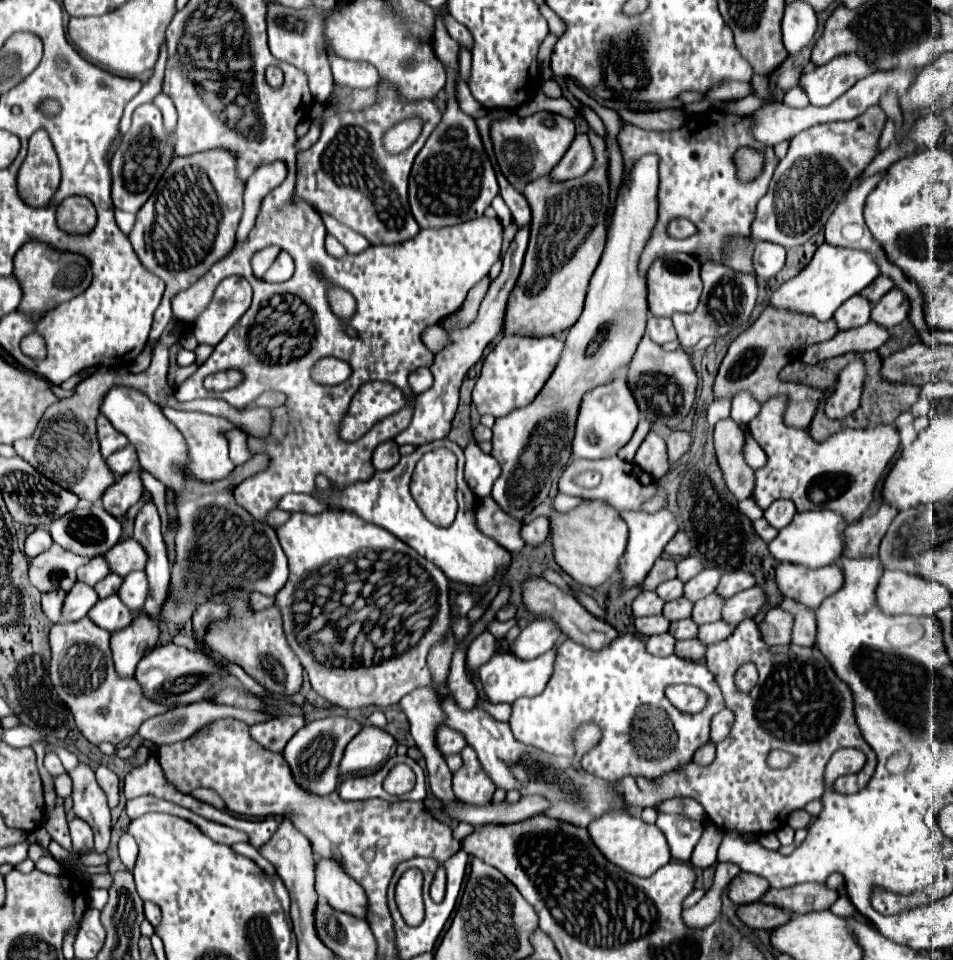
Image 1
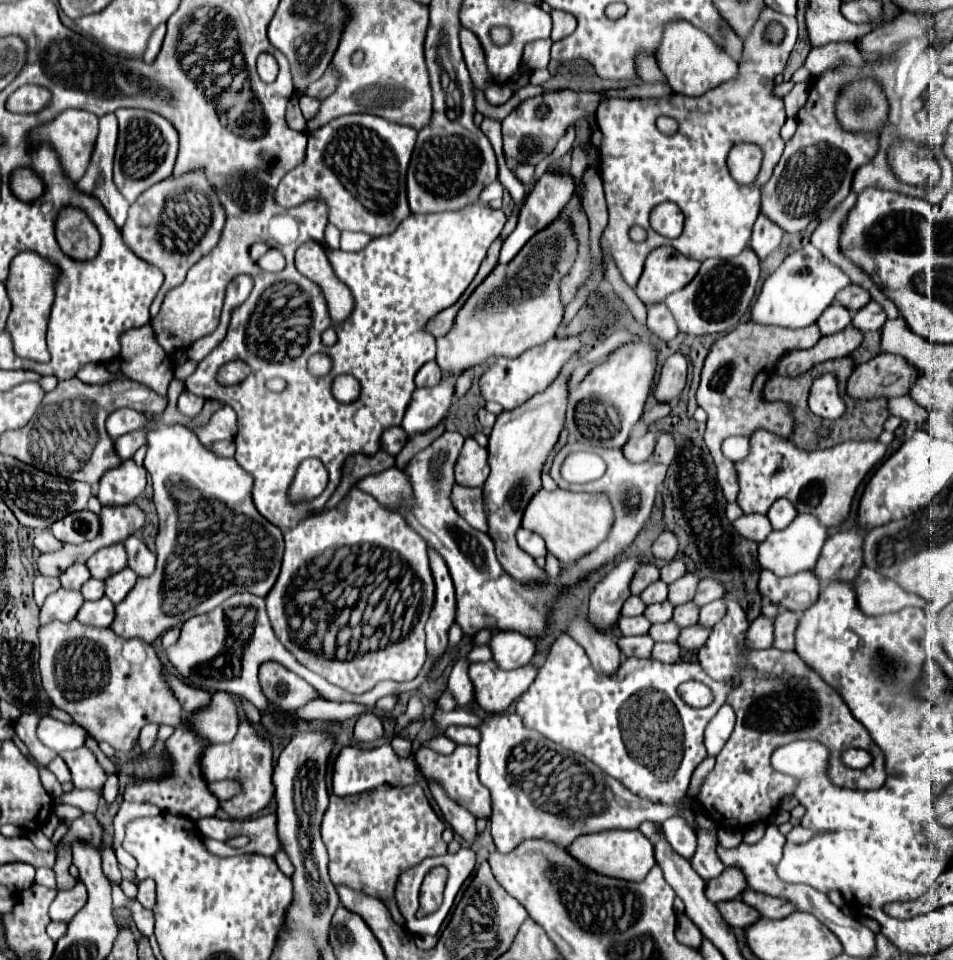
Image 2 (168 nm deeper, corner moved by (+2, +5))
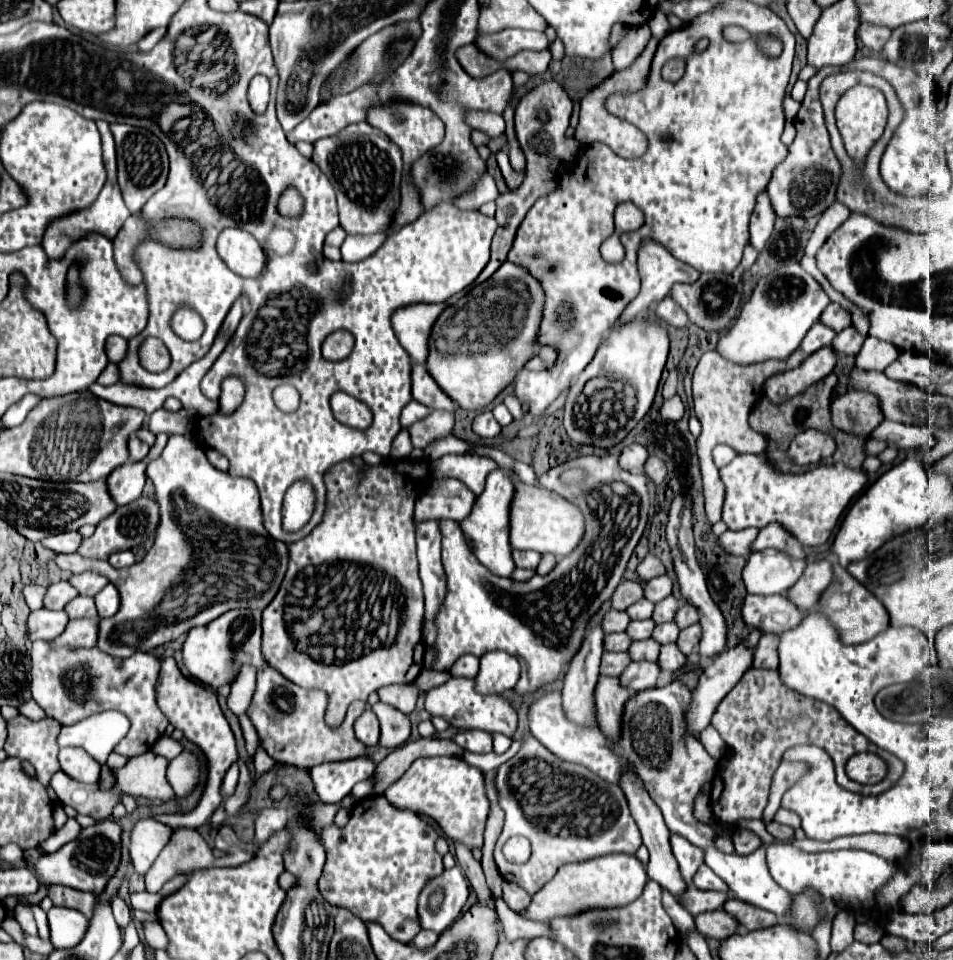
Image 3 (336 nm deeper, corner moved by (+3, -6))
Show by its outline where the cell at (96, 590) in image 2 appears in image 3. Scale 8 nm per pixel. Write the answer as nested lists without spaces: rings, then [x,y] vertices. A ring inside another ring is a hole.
[[[77,596],[75,600],[71,600],[67,606],[67,614],[69,618],[83,618],[83,616],[97,616],[97,608],[95,608],[95,600],[87,598],[87,596]]]

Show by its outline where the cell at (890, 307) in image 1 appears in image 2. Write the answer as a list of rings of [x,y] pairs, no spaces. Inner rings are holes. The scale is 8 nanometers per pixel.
[[[870,301],[868,305],[864,305],[854,317],[852,317],[852,327],[864,331],[878,331],[882,327],[882,323],[886,321],[886,315],[882,311],[882,307],[874,301]]]

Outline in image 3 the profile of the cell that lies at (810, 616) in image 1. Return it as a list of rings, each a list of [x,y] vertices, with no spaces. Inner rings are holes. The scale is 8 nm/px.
[[[763,634],[759,644],[755,646],[755,660],[753,668],[769,668],[775,670],[779,666],[779,636],[777,634]]]

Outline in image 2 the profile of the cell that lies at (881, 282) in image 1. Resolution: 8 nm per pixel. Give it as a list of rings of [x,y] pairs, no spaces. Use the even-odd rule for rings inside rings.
[[[858,285],[846,287],[844,291],[836,293],[836,303],[842,305],[842,307],[846,307],[850,313],[862,309],[868,301],[870,301],[870,295],[862,287],[858,287]]]

